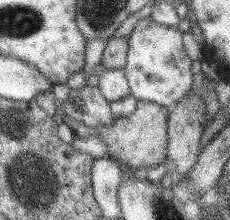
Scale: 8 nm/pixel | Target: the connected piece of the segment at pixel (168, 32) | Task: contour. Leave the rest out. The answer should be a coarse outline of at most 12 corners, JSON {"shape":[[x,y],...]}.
{"shape":[[177,27],[126,37],[131,96],[171,110],[193,84]]}

